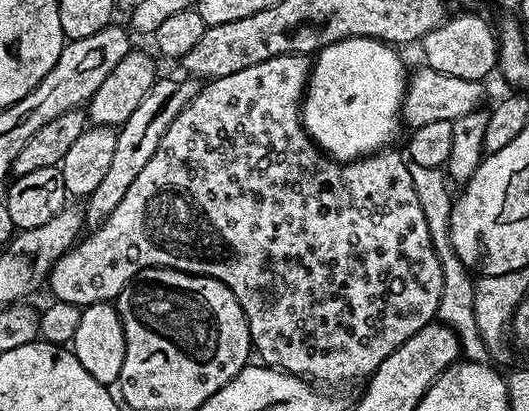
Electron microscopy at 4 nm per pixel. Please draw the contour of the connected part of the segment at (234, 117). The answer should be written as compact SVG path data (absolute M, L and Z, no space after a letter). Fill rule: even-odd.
M280 55L279 57L271 57L271 61L259 61L259 65L251 65L251 69L239 69L239 73L231 73L227 77L219 77L218 79L210 79L198 90L196 97L183 109L183 113L179 113L179 117L175 117L175 121L171 121L171 125L167 129L167 133L163 133L163 137L159 141L159 149L155 149L155 153L151 153L151 161L147 161L147 165L143 165L143 170L139 172L139 177L135 177L135 182L131 185L131 189L127 189L127 194L123 196L123 201L119 201L119 205L115 205L115 209L109 214L99 227L92 228L76 245L70 247L68 253L61 258L60 261L53 264L47 276L47 287L53 290L52 298L62 303L74 303L76 307L82 309L89 307L92 303L108 303L116 300L117 294L121 292L131 280L138 278L142 271L146 271L148 267L170 267L176 271L186 271L192 275L206 275L212 279L218 279L223 285L227 285L227 289L231 289L231 293L235 293L235 301L239 301L239 305L243 309L243 313L249 322L249 336L253 338L252 350L255 352L262 364L266 367L275 367L279 371L286 371L288 375L299 375L302 379L316 381L321 383L349 383L352 379L364 380L373 374L374 369L383 362L383 360L395 349L399 349L399 345L403 345L403 341L407 341L415 333L419 333L419 329L423 329L429 323L437 319L437 310L439 309L439 297L443 293L443 269L439 265L439 257L435 257L435 249L431 245L431 233L427 233L427 220L423 217L423 209L419 206L419 197L415 194L415 184L411 181L411 173L409 172L409 163L406 156L401 155L397 151L389 151L393 149L382 149L374 151L371 155L366 155L360 159L352 161L342 161L334 159L332 155L326 154L309 138L304 125L301 123L301 101L305 93L305 87L309 84L309 68L311 59L308 55ZM337 243L337 255L325 255Z

